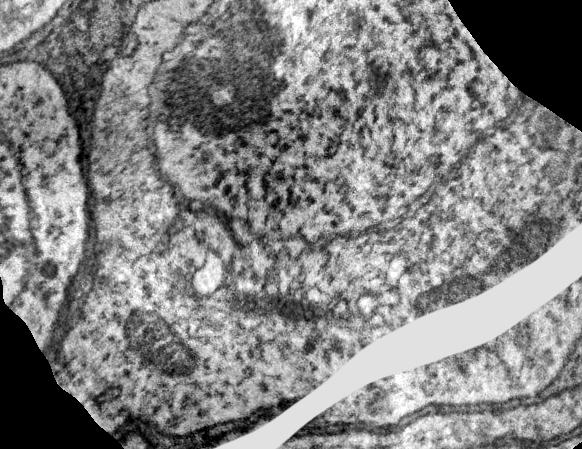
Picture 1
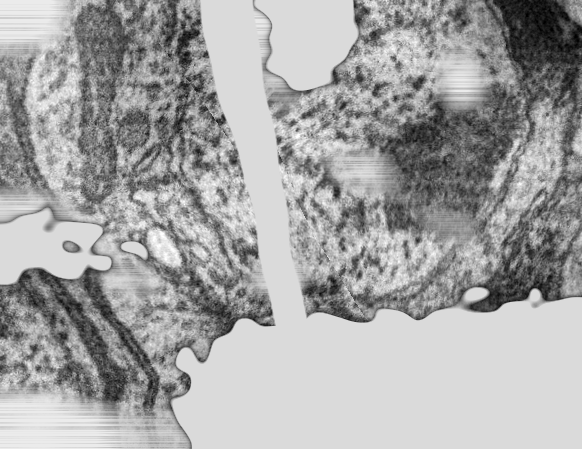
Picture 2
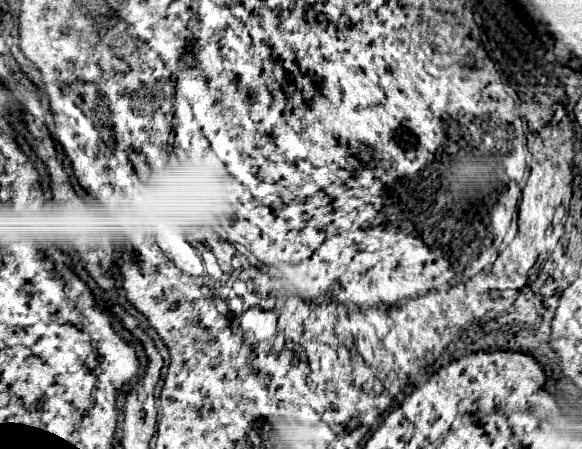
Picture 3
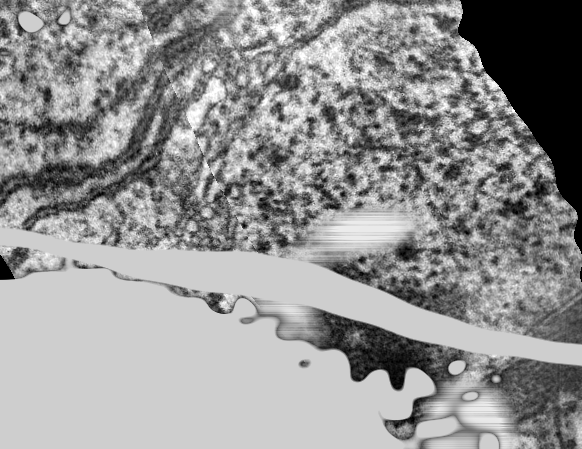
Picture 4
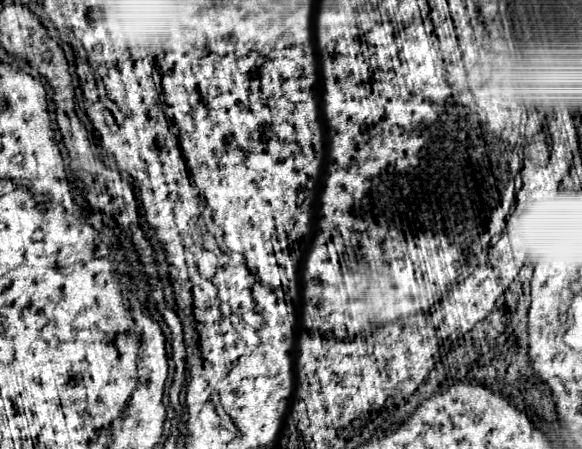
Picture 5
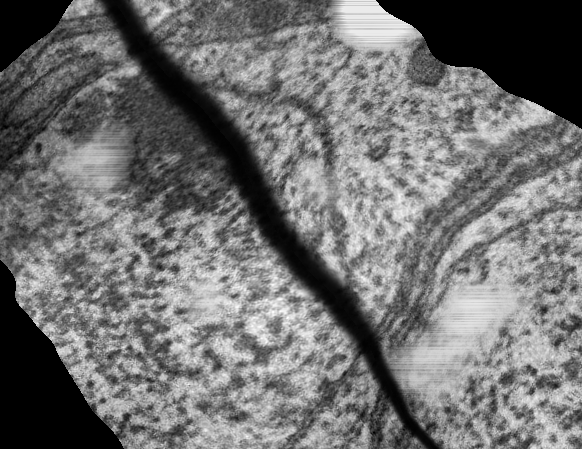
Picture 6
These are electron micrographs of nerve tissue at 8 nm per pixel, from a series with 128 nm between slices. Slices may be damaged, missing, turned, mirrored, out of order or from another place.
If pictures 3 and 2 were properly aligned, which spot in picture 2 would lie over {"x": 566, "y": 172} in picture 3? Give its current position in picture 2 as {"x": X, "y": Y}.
{"x": 570, "y": 145}

